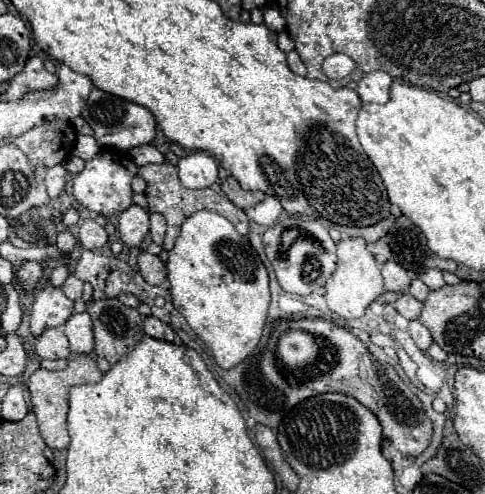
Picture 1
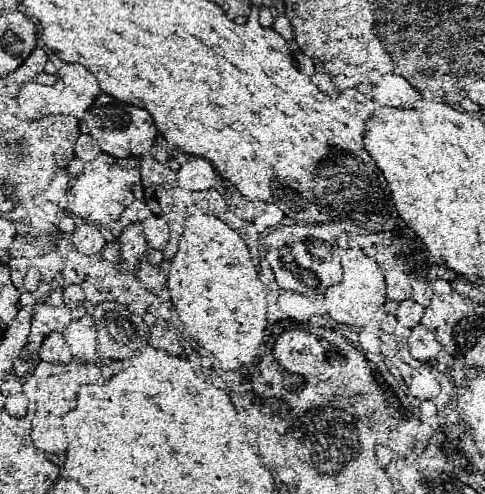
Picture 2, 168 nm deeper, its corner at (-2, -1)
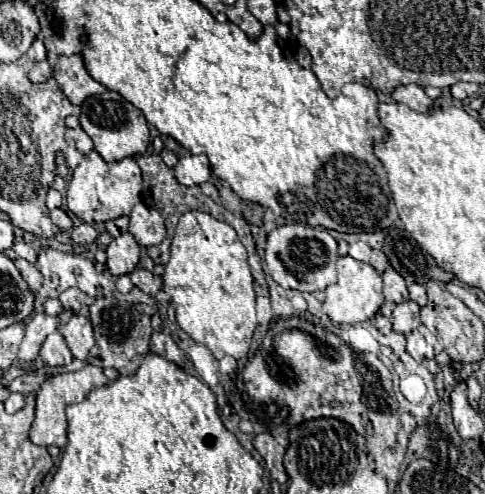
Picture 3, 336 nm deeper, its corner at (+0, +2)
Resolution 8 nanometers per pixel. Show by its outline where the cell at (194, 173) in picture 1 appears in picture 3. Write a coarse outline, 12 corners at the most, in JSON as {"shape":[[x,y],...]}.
{"shape":[[206,154],[182,156],[174,168],[184,186],[210,178]]}

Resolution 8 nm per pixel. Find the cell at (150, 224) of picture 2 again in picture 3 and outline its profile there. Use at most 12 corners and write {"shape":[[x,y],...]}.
{"shape":[[136,204],[128,228],[140,246],[156,246],[166,228],[158,210]]}

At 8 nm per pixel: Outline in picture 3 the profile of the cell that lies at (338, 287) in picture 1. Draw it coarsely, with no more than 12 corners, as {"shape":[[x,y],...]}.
{"shape":[[340,256],[322,310],[336,324],[372,320],[384,302],[380,274]]}

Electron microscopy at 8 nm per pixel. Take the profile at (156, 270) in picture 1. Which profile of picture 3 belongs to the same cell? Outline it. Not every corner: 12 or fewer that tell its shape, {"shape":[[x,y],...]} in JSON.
{"shape":[[146,268],[130,274],[134,286],[154,296],[162,288],[162,278]]}

